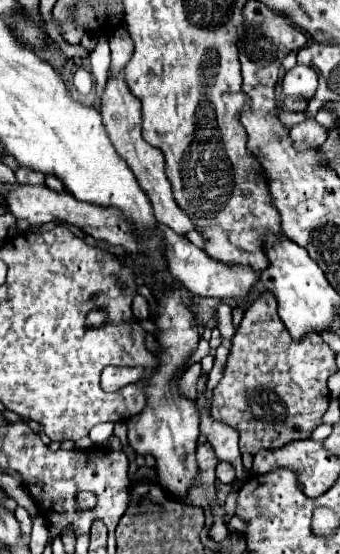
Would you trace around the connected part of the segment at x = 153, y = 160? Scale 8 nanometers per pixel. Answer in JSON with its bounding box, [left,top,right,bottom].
[101,71,195,235]

